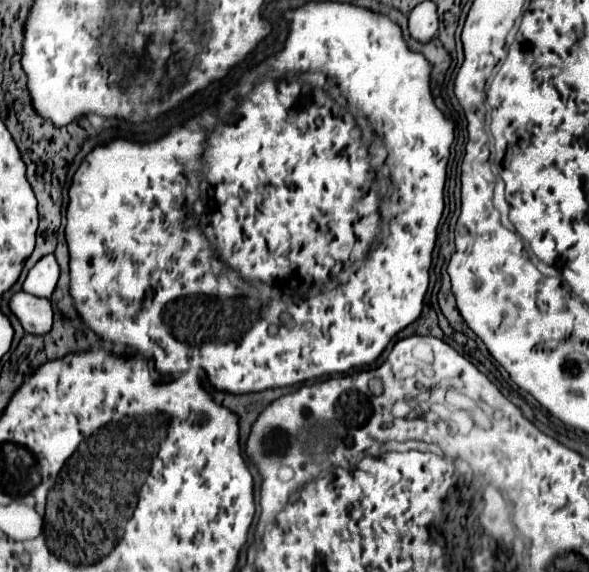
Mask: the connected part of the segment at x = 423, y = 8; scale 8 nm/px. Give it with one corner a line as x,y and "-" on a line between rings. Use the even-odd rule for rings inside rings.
434,1
418,3
408,15
410,35
418,41
430,41
438,33
438,25
440,25
438,7

